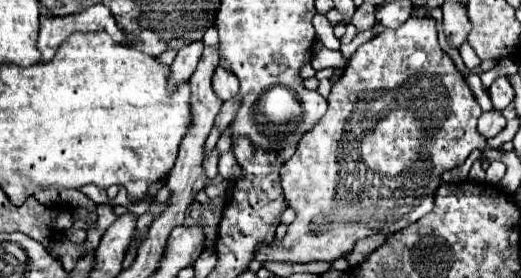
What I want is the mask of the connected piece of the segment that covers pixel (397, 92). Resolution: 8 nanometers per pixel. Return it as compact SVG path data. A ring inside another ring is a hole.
M411 16L401 28L397 28L397 30L385 28L379 36L375 36L369 42L365 42L363 46L359 46L357 52L349 58L341 78L333 84L327 102L329 102L327 114L309 132L305 132L301 136L295 154L287 162L283 162L283 166L281 166L283 194L285 194L285 200L289 200L289 206L297 212L297 216L289 224L285 238L281 242L273 242L271 246L263 246L255 252L255 260L259 260L259 262L267 262L267 260L277 260L277 262L335 262L337 258L349 256L353 246L363 238L369 238L373 234L391 234L391 230L403 230L405 226L413 224L413 220L419 220L433 210L435 192L441 184L441 174L463 164L471 150L475 150L475 148L483 150L487 146L485 138L479 136L479 132L477 132L477 118L481 116L483 110L479 108L475 96L471 94L465 78L455 68L453 60L441 50L439 42L437 42L437 20L435 18Z

